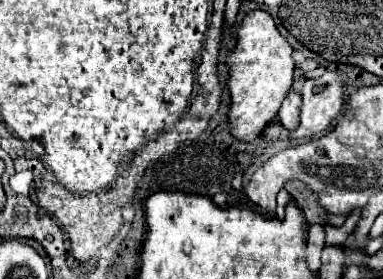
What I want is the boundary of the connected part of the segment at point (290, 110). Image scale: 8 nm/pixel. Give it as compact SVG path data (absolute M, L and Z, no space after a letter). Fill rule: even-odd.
M290 89L286 93L286 99L278 111L278 117L282 121L282 125L288 129L288 131L294 131L294 127L298 125L298 113L300 113L300 93L296 93L294 89Z

